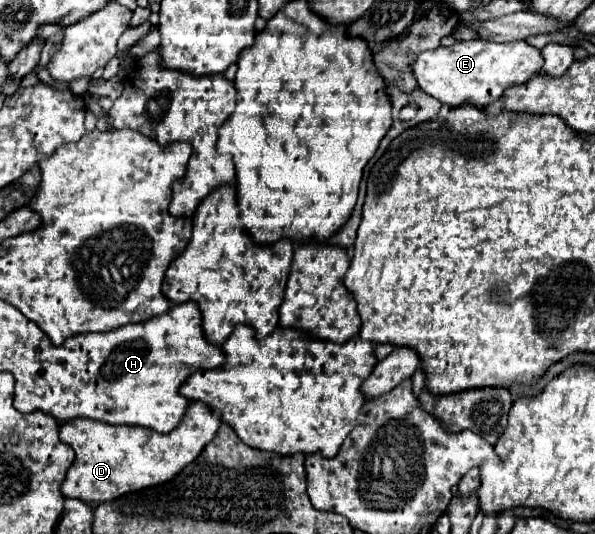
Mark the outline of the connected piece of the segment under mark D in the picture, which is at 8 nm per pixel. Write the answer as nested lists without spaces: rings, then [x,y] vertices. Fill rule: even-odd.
[[[194,402],[190,416],[182,420],[182,426],[168,434],[160,434],[142,426],[112,426],[86,418],[68,420],[60,426],[60,440],[74,448],[76,460],[60,486],[62,494],[66,498],[78,498],[88,504],[100,504],[126,492],[136,492],[166,482],[174,478],[186,464],[196,460],[202,448],[214,438],[220,424],[220,412],[210,410],[202,402]]]

